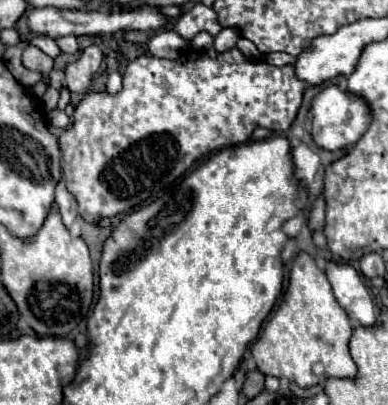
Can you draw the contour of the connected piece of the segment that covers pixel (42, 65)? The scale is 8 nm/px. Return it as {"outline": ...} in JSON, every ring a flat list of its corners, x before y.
{"outline":[[29,45,25,49,25,67,33,69,33,71,41,71,49,77,51,69,53,69,53,59,49,55,45,55,41,49,37,49,35,45]]}

